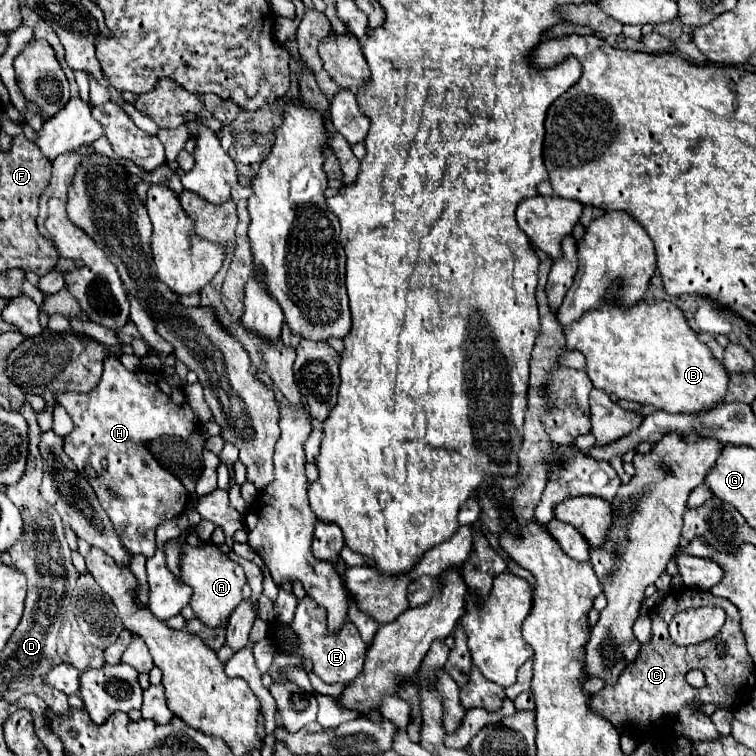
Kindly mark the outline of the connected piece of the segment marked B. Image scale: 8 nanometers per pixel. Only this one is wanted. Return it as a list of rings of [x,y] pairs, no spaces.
[[[614,282],[604,296],[600,308],[584,312],[578,320],[562,328],[566,338],[564,350],[578,350],[586,358],[586,374],[594,388],[608,394],[616,394],[622,400],[634,400],[640,404],[658,406],[664,412],[686,412],[696,414],[702,408],[716,408],[722,404],[728,388],[728,374],[724,366],[712,356],[710,348],[700,342],[696,332],[686,324],[686,318],[672,302],[646,302],[640,300],[634,306],[616,306],[618,284]]]

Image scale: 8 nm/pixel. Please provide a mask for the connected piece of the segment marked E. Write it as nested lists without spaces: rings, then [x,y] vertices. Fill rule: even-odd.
[[[304,596],[302,600],[298,600],[298,606],[296,606],[296,614],[294,614],[294,620],[288,624],[288,628],[298,636],[298,650],[296,652],[282,652],[278,650],[276,652],[276,658],[268,670],[268,674],[272,676],[274,682],[288,682],[288,678],[284,676],[284,672],[288,668],[302,668],[304,672],[314,672],[320,680],[324,680],[326,684],[336,684],[336,682],[352,682],[360,668],[364,666],[364,652],[366,652],[366,644],[362,642],[360,634],[358,634],[358,628],[346,620],[344,628],[338,630],[338,632],[330,632],[328,626],[326,626],[326,612],[324,608],[320,608],[312,596]],[[302,660],[310,660],[312,662],[312,670],[306,670],[304,668],[304,662]]]

